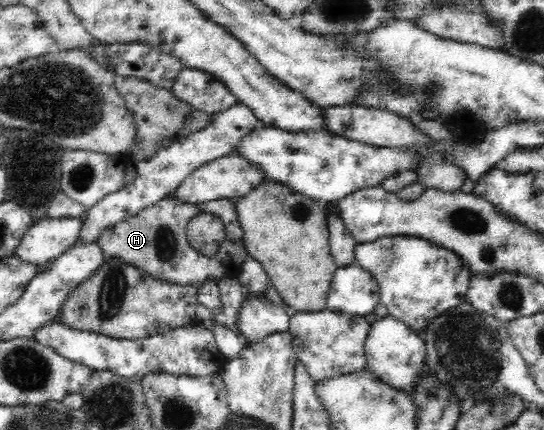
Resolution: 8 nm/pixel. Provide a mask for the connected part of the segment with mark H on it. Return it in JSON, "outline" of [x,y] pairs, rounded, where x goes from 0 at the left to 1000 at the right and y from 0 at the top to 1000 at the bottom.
{"outline":[[[301,460],[279,479],[263,484],[239,509],[195,533],[180,551],[178,572],[189,581],[195,605],[213,600],[237,619],[256,623],[285,651],[305,651],[311,660],[357,665],[368,672],[381,653],[403,658],[408,649],[439,647],[449,609],[458,600],[447,577],[404,577],[401,605],[379,598],[347,572],[342,553],[342,521],[353,502],[390,495],[412,519],[421,553],[443,556],[441,523],[430,491],[430,465],[408,463],[384,472],[342,474],[324,463]]]}

